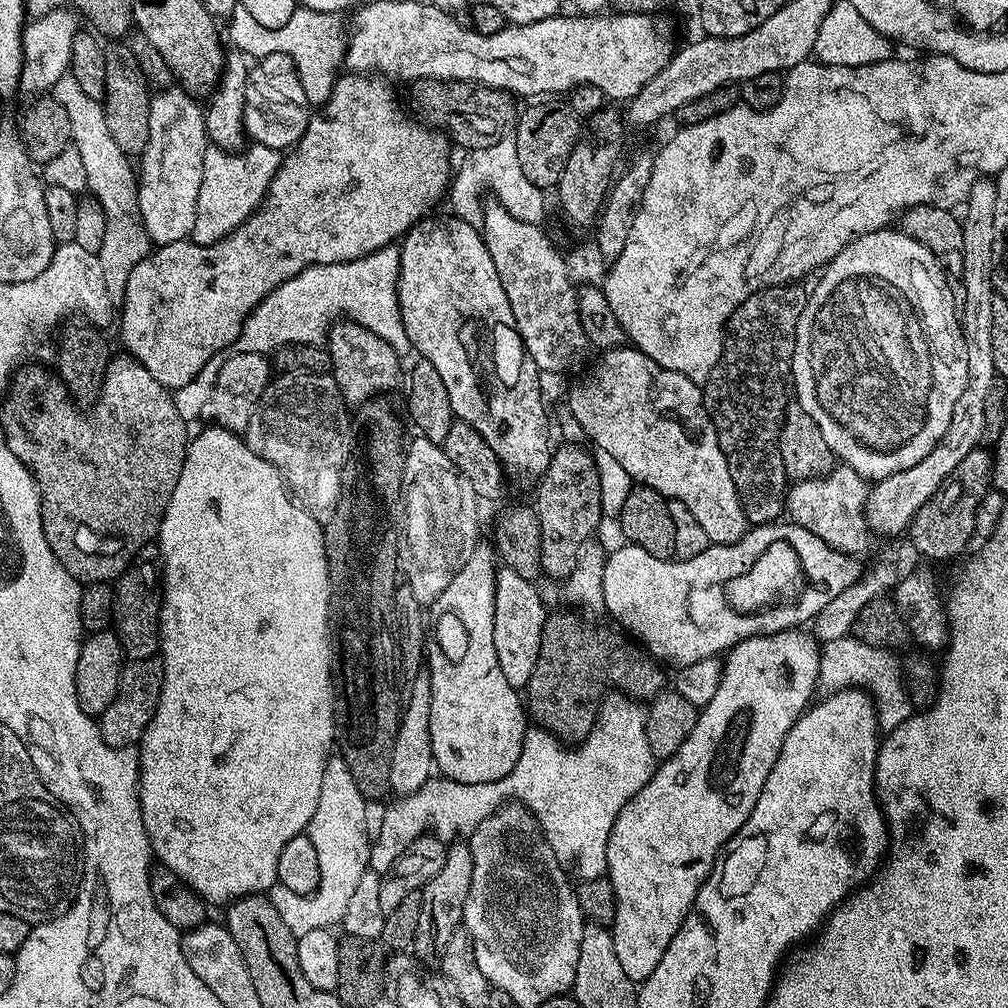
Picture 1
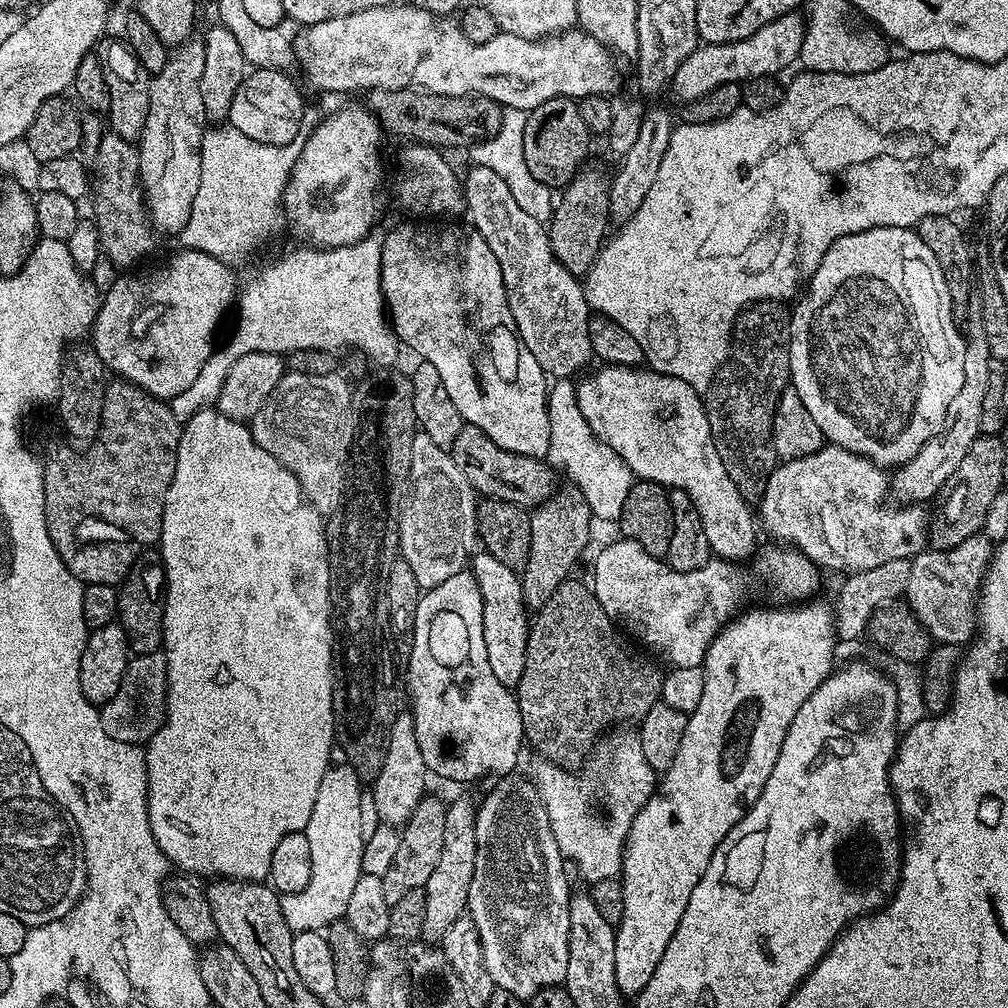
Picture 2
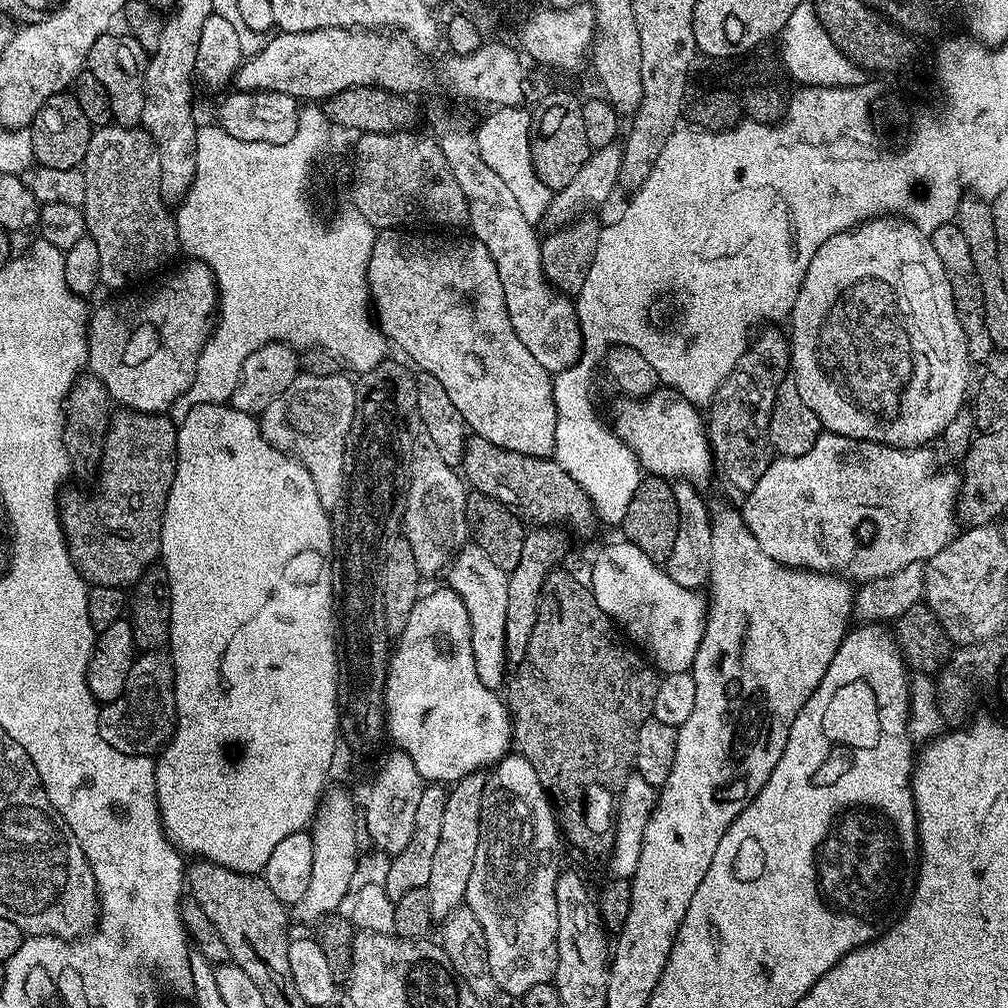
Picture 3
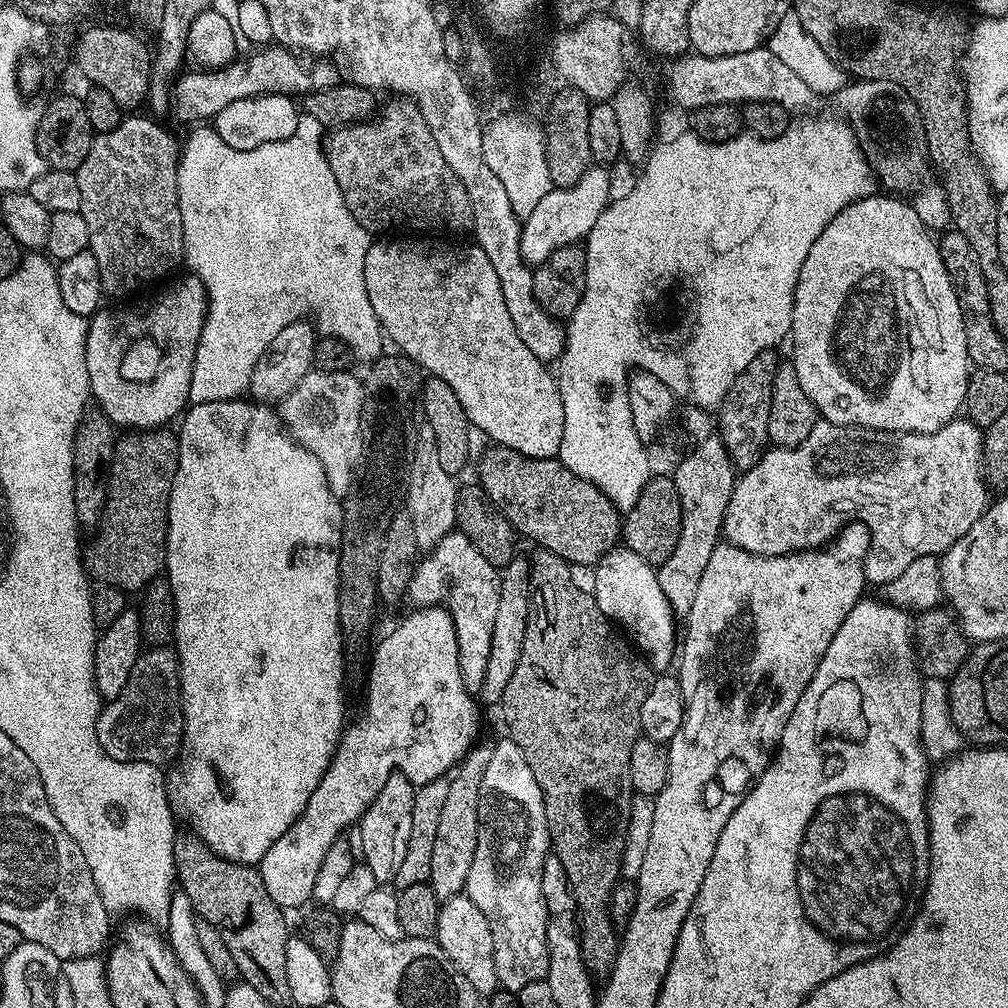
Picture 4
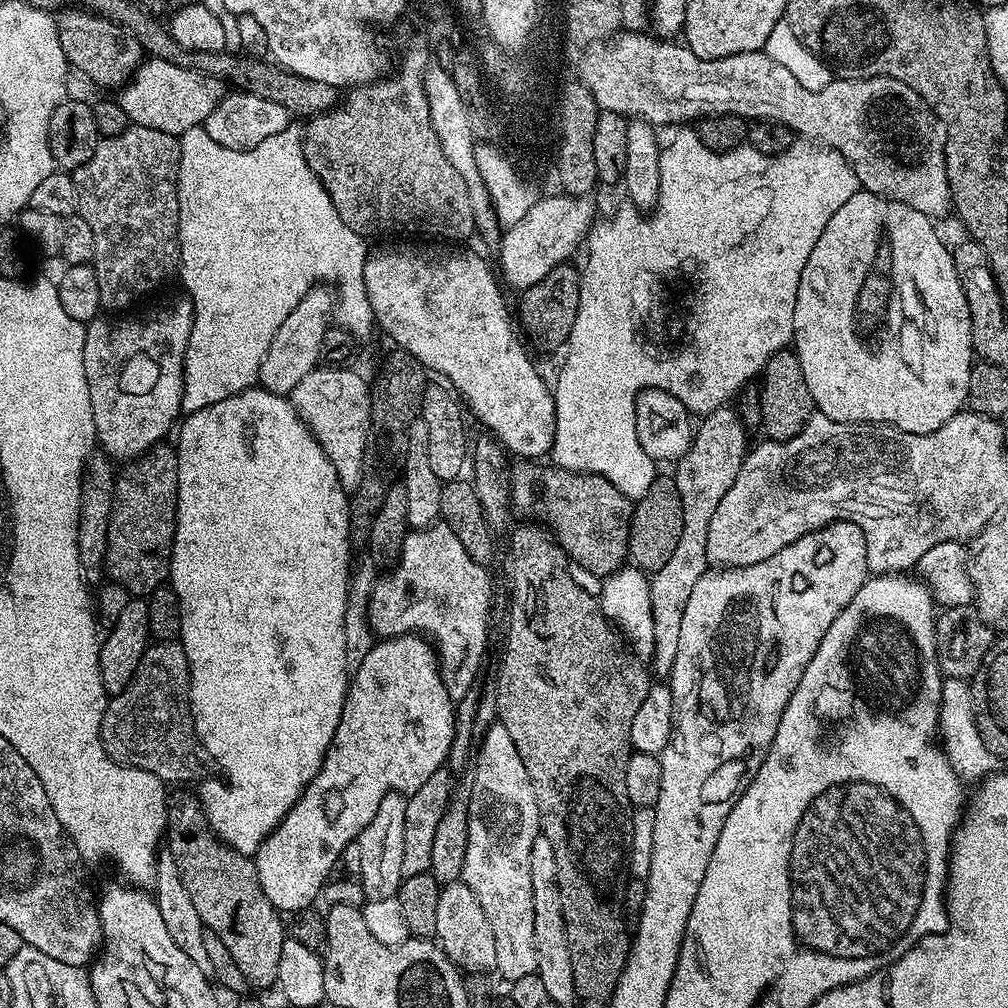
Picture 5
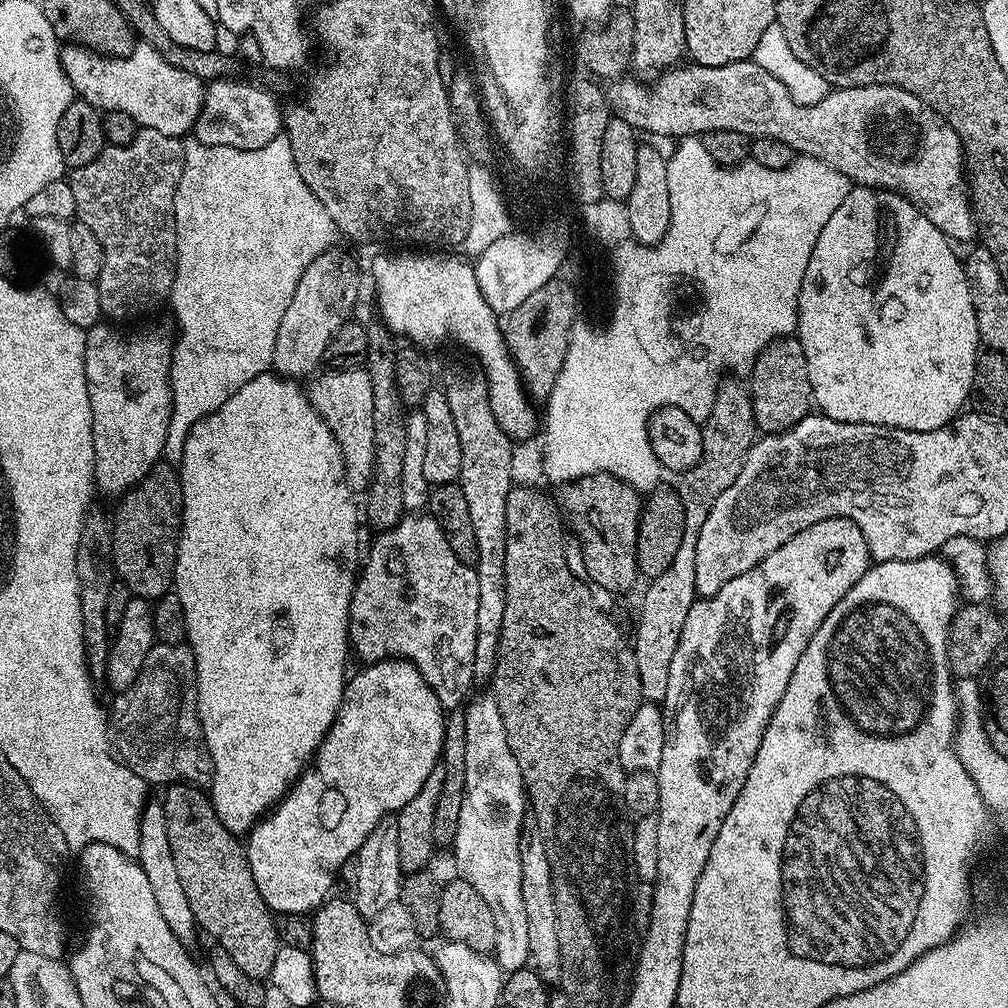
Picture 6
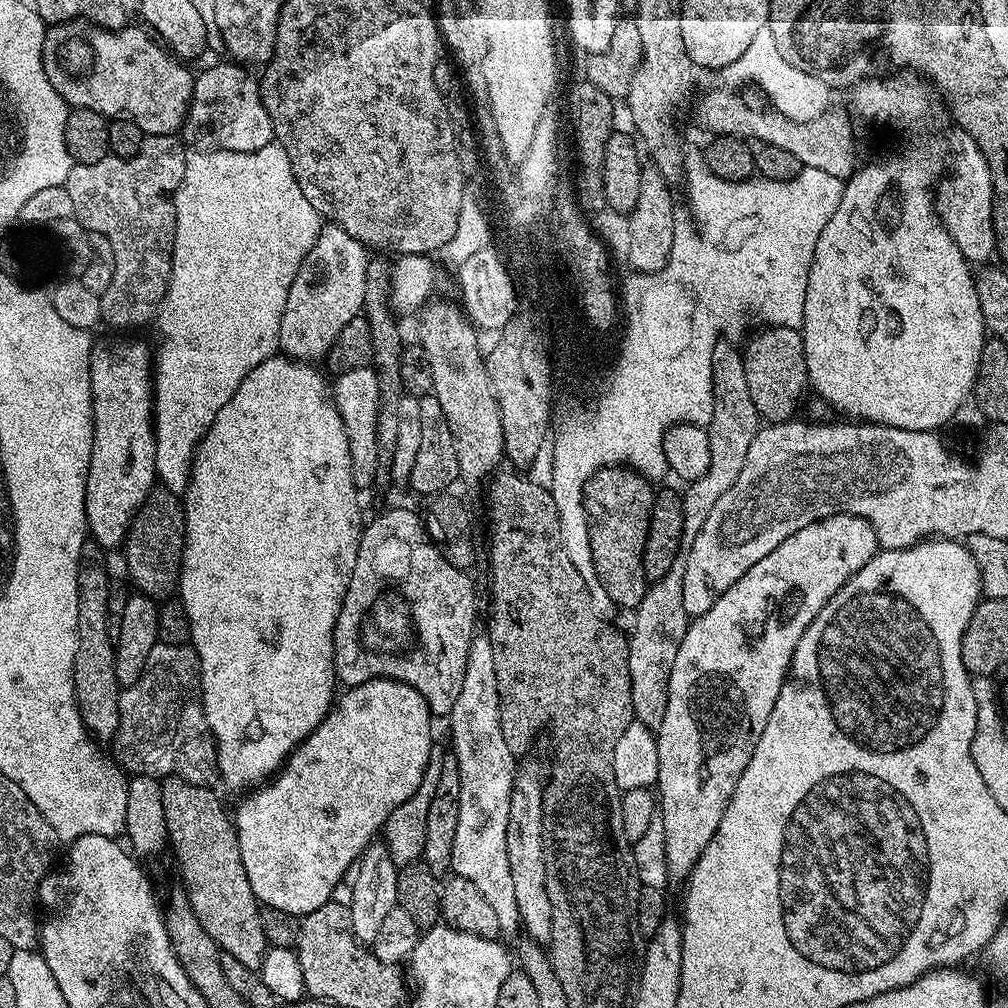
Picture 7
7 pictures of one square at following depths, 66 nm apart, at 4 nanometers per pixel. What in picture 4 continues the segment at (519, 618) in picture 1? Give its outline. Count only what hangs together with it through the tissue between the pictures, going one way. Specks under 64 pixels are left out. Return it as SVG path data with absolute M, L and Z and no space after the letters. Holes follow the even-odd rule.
M453 530L442 542L417 563L412 581L408 583L407 599L413 600L416 608L431 608L443 605L454 622L456 637L460 643L460 673L464 687L479 689L486 674L490 658L490 642L494 638L494 618L498 615L500 577L497 565L489 562L459 530Z

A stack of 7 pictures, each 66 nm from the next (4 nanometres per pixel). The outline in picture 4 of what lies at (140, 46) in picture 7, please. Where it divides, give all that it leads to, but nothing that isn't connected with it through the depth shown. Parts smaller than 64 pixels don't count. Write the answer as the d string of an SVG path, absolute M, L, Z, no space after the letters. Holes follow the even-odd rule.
M264 46L243 58L233 60L225 68L192 70L196 72L185 71L175 81L177 84L171 85L171 111L176 111L176 116L180 120L208 122L217 116L224 107L230 106L230 102L238 102L242 98L269 94L300 98L307 93L318 91L319 88L329 88L338 83L338 68L335 63L324 58L313 62L311 59L297 54L293 49L283 46Z

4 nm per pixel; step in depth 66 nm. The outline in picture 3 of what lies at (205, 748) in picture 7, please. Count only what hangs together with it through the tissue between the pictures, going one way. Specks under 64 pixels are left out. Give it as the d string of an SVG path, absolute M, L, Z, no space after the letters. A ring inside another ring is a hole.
M167 651L140 652L126 674L126 686L122 694L103 705L98 718L101 738L127 756L152 756L159 753L172 738L176 727L176 703L174 702L174 670Z

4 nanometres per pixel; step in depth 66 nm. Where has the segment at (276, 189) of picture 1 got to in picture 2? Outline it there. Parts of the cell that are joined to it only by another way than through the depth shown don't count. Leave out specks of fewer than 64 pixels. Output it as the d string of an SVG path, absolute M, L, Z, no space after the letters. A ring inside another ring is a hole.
M352 104L338 109L336 116L325 115L308 136L284 187L283 219L293 224L297 241L316 249L341 248L364 239L376 220L380 123L367 107ZM193 248L179 250L161 268L144 272L141 276L117 275L116 280L103 293L96 320L90 329L91 347L102 358L105 369L119 379L137 384L143 392L171 402L182 390L189 388L198 378L198 370L213 354L217 343L216 331L236 296L236 276L229 265L223 264L209 252Z

